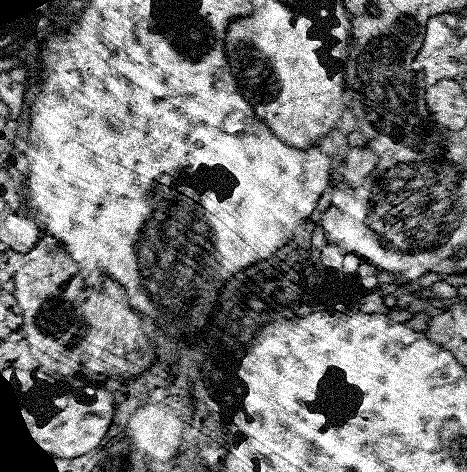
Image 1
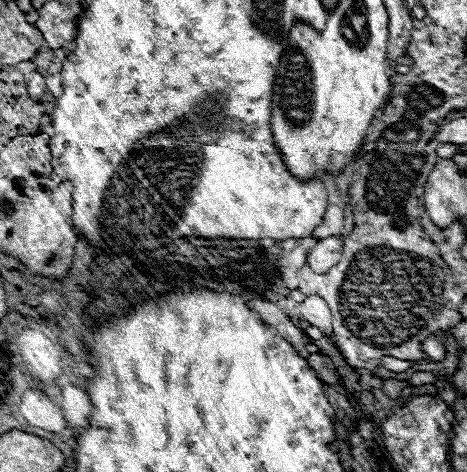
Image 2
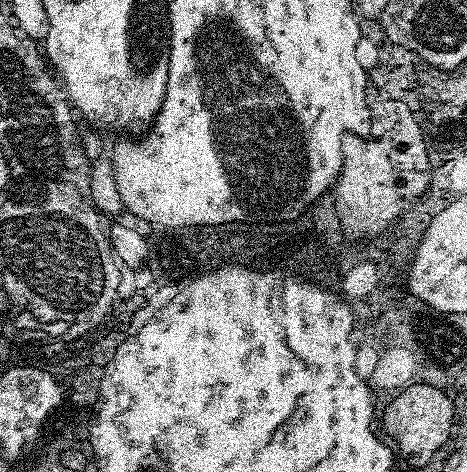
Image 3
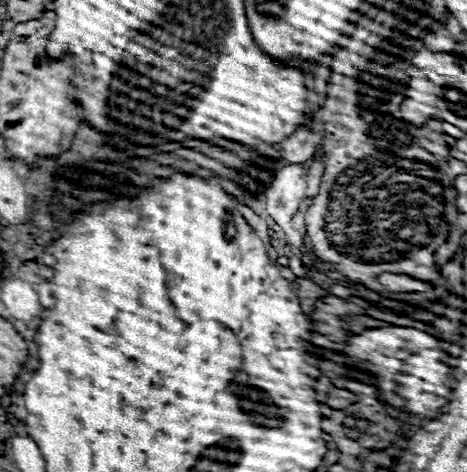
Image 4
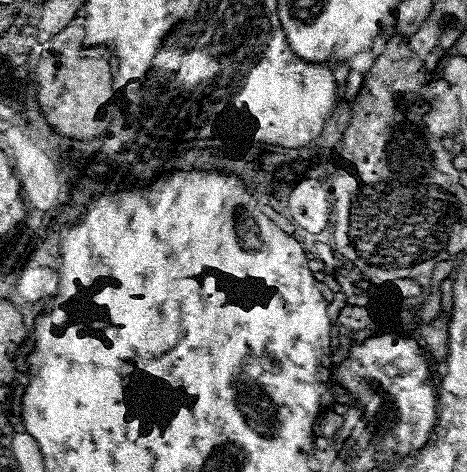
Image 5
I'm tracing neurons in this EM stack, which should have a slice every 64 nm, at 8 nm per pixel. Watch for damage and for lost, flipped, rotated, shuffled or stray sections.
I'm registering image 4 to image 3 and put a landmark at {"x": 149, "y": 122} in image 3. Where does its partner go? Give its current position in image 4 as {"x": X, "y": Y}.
{"x": 270, "y": 65}

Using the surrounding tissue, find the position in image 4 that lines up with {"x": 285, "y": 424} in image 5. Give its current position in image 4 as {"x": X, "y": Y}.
{"x": 282, "y": 405}

